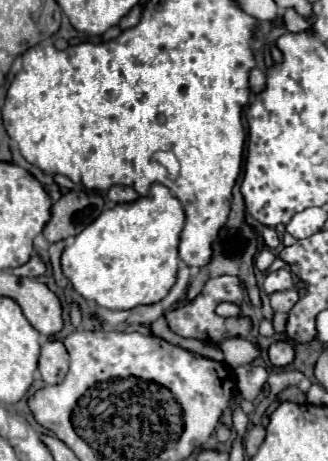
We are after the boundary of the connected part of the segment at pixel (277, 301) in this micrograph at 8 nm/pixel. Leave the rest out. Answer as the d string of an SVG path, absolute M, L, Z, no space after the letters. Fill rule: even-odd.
M284 290L284 292L274 292L270 294L270 304L276 312L290 312L290 308L298 302L298 292L292 290Z

